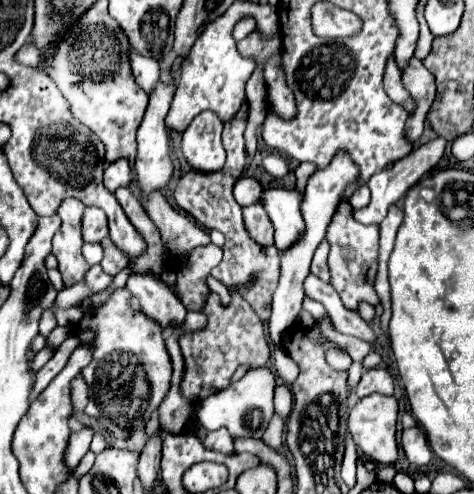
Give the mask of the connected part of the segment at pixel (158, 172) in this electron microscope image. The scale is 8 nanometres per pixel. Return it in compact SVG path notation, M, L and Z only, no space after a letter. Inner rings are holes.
M158 82L156 88L152 88L152 96L144 114L144 120L138 128L138 156L136 156L136 174L138 174L138 184L140 190L144 192L144 196L148 196L148 192L152 190L160 190L168 184L170 176L172 176L172 160L170 160L170 138L168 138L168 130L164 124L164 118L170 110L170 102L174 96L176 86L174 84L164 84Z

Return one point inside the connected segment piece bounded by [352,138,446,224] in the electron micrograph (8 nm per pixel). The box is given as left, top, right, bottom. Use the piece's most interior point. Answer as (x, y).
(387, 187)

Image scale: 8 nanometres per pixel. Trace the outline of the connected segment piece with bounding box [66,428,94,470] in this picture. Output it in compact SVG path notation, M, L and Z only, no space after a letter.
M82 428L82 432L74 432L70 436L70 444L68 444L68 450L66 450L66 464L72 470L78 466L78 462L82 460L82 456L88 452L92 436L94 436L94 432L88 430L88 428Z

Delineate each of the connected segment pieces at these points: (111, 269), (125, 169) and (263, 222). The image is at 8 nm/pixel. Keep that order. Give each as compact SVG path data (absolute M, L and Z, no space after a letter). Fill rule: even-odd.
M108 236L100 242L100 246L104 248L104 258L102 258L100 266L102 266L102 270L104 270L106 274L116 276L122 268L126 268L126 266L128 266L130 256L128 256L128 254L124 254L124 252L120 252L120 250L116 248L116 244L112 244L112 240L110 240Z
M116 160L104 170L104 186L110 192L116 192L120 186L130 186L132 176L130 176L130 164L128 160Z
M252 204L242 208L245 228L260 246L274 246L274 228L260 204Z

